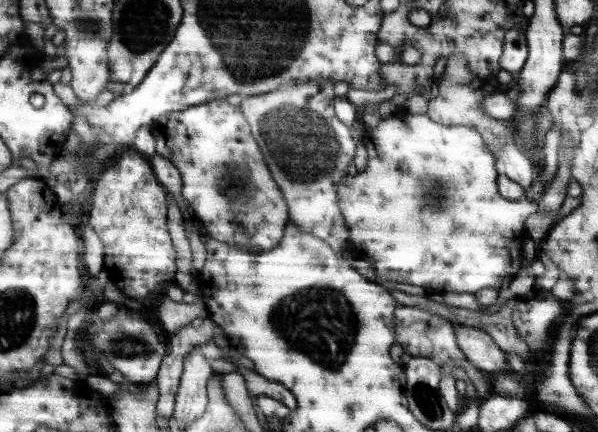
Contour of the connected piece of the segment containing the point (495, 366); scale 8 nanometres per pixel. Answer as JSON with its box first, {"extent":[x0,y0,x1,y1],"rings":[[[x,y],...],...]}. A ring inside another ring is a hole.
{"extent":[454,324,510,375],"rings":[[[454,324],[458,347],[464,352],[468,362],[478,370],[490,375],[494,373],[510,373],[508,354],[502,351],[485,331],[466,325]]]}

